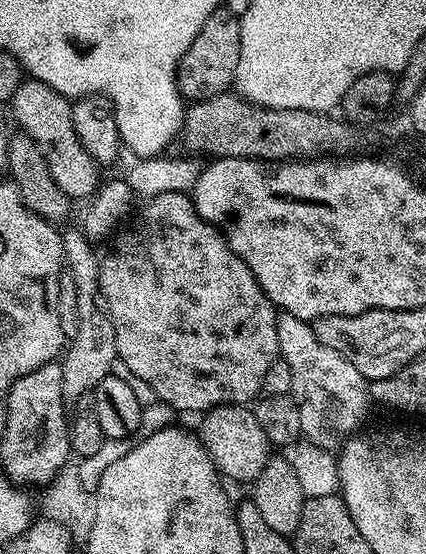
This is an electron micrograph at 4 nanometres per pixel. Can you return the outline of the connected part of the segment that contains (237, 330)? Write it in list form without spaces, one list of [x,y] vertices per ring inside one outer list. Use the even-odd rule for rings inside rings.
[[[168,191],[164,195],[149,198],[143,205],[146,206],[143,207],[138,221],[131,220],[113,238],[115,241],[110,254],[107,257],[103,256],[98,266],[104,303],[108,307],[112,327],[116,331],[118,360],[122,361],[136,378],[142,379],[148,383],[149,387],[152,387],[159,402],[170,405],[179,414],[198,413],[197,415],[202,415],[207,409],[214,409],[218,405],[246,405],[253,402],[262,393],[264,375],[268,367],[272,367],[272,363],[279,360],[278,340],[276,339],[276,323],[278,322],[276,306],[266,298],[250,268],[230,249],[230,244],[222,236],[222,230],[217,225],[208,224],[204,218],[195,213],[193,200],[187,194]]]

